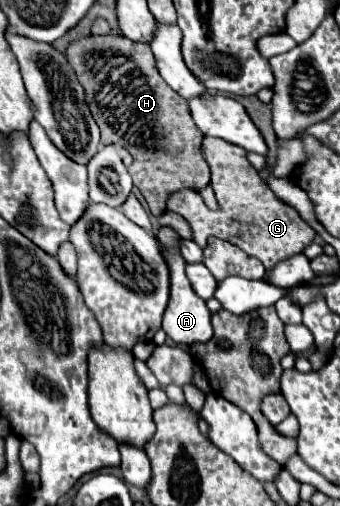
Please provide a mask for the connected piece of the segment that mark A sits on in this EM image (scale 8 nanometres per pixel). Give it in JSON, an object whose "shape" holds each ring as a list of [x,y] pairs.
{"shape":[[[159,230],[157,236],[159,244],[163,246],[163,256],[167,258],[167,264],[171,266],[171,298],[169,298],[169,306],[165,310],[163,316],[163,330],[165,334],[177,344],[177,346],[193,346],[193,344],[203,344],[209,342],[213,336],[213,328],[211,328],[211,312],[205,306],[205,300],[201,300],[193,290],[191,284],[187,282],[185,276],[185,262],[179,254],[179,236],[171,234],[171,230]]]}

